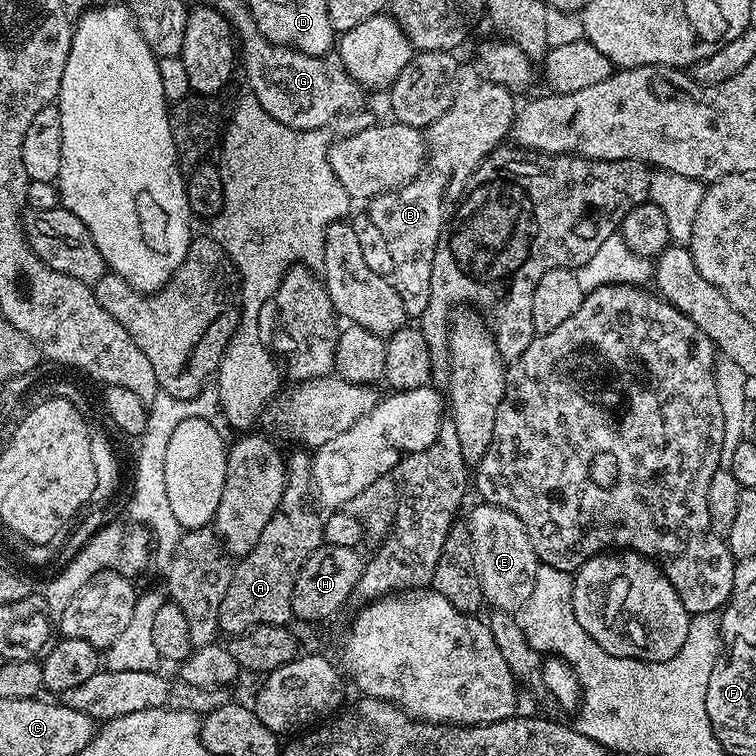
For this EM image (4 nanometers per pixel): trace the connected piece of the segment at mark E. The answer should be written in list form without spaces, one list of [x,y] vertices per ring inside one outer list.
[[[477,503],[477,508],[466,517],[468,526],[468,537],[472,543],[472,553],[474,554],[474,566],[478,574],[478,582],[484,591],[485,601],[493,609],[509,614],[519,613],[530,602],[530,594],[534,591],[534,578],[540,569],[540,561],[534,554],[534,546],[530,542],[530,534],[522,522],[510,510],[499,508],[493,504]]]

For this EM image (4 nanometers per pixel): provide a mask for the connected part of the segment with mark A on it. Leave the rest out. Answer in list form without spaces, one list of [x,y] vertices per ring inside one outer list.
[[[299,451],[287,457],[284,497],[270,522],[266,522],[262,538],[258,538],[252,552],[235,561],[230,587],[226,590],[226,598],[222,598],[222,608],[218,610],[221,633],[245,632],[263,624],[287,625],[293,619],[294,582],[305,562],[324,544],[321,513],[304,501],[307,496],[309,499],[312,488],[312,462],[307,451]]]

